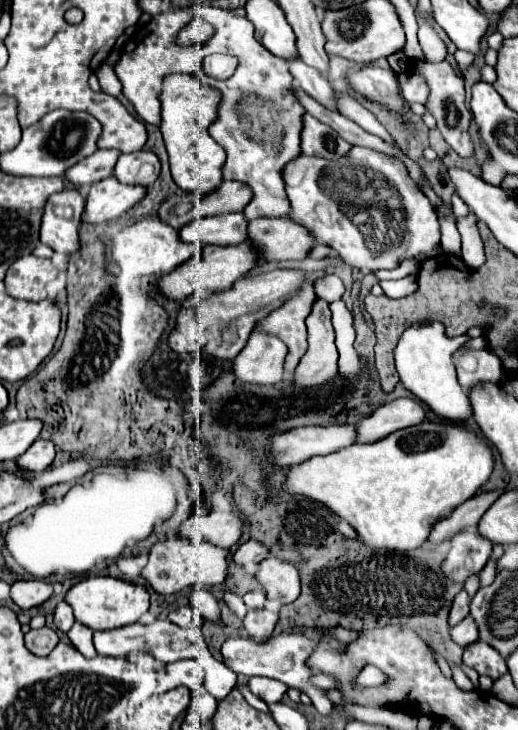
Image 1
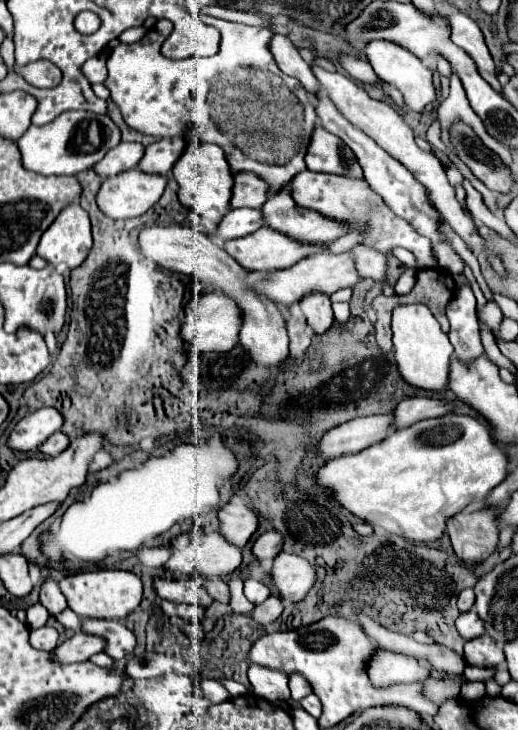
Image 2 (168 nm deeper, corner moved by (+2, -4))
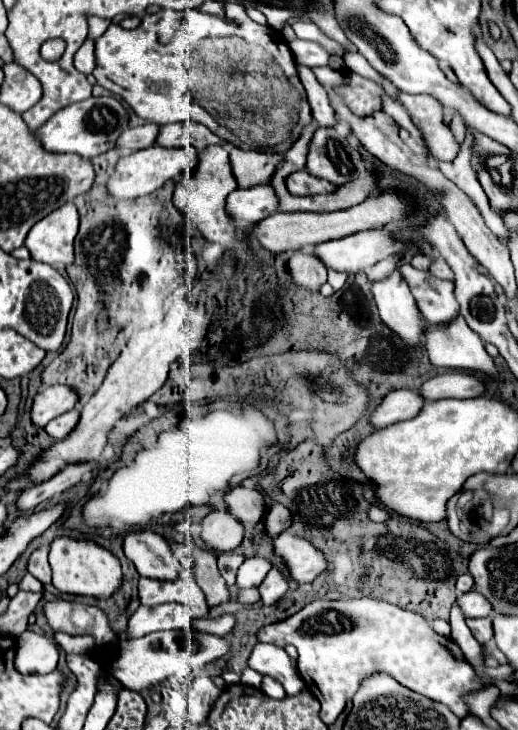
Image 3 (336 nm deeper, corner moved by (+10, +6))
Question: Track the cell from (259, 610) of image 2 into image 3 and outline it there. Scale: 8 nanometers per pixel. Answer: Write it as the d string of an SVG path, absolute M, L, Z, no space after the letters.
M273 567L273 569L267 573L267 577L265 577L265 581L261 583L261 587L259 587L263 605L273 605L273 603L277 603L277 601L287 593L287 589L289 589L287 577L285 577L277 567Z

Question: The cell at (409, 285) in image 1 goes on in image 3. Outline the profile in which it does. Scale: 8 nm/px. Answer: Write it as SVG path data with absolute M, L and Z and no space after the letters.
M405 263L399 267L401 275L409 283L409 289L421 309L421 315L429 323L449 323L459 315L457 301L453 295L453 283L437 279L429 271L419 271L413 265Z

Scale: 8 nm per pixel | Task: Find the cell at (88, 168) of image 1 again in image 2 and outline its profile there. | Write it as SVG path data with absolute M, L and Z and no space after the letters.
M119 143L101 161L97 161L91 169L99 177L113 177L121 171L133 169L135 163L141 159L141 155L143 155L141 143Z

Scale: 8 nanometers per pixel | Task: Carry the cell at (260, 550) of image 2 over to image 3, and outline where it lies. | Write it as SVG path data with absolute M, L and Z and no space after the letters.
M275 503L269 513L267 513L267 521L265 521L265 529L269 533L269 537L277 537L279 533L283 533L285 529L291 527L291 511L281 505L281 503Z

